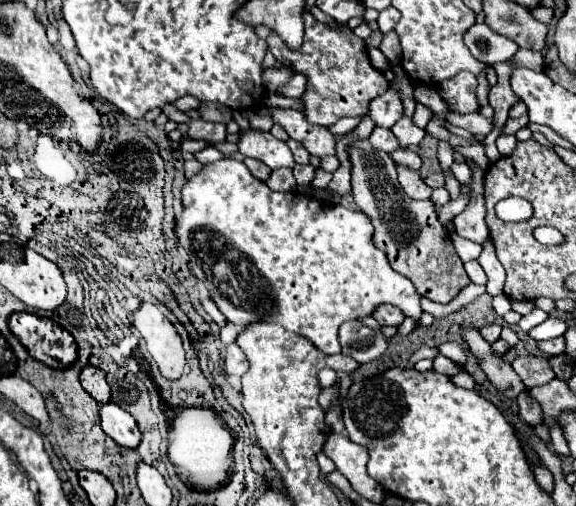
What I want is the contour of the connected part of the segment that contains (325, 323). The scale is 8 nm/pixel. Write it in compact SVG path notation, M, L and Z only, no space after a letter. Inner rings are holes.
M223 157L221 161L203 165L203 169L199 173L195 173L185 183L185 187L181 191L181 205L183 205L183 211L177 217L177 227L175 227L177 243L187 251L189 267L205 283L207 293L213 299L213 303L219 307L219 311L227 317L229 323L235 323L241 329L245 329L247 325L253 325L253 321L267 321L267 323L273 321L273 323L283 325L285 329L289 329L289 331L293 331L297 335L303 335L321 353L325 353L325 355L337 355L339 353L337 329L345 321L355 321L355 319L369 317L369 315L375 313L375 309L379 305L393 305L393 307L401 309L407 317L413 317L413 319L419 319L421 313L423 313L421 307L419 307L421 295L417 293L417 289L413 287L413 283L407 277L403 277L397 271L393 271L391 265L389 265L389 261L387 261L387 257L383 255L383 251L375 249L375 245L371 241L371 221L361 211L351 211L351 209L345 209L341 205L323 203L323 201L319 201L315 197L309 197L309 195L303 195L303 193L297 193L297 191L289 191L289 193L271 191L263 181L255 179L241 161L235 161L231 157Z

